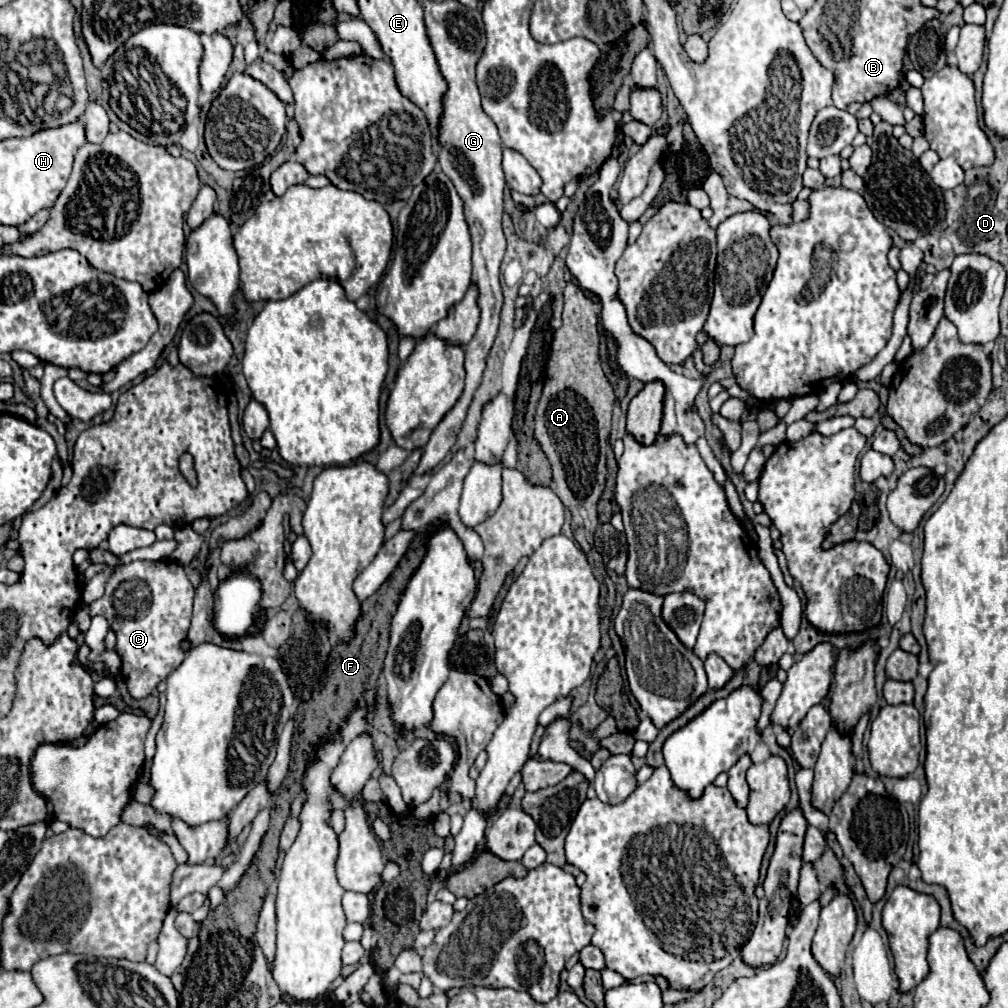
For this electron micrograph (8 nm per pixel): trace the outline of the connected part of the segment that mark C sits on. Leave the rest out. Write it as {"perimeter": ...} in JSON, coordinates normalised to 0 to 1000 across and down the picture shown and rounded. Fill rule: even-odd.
{"perimeter":[[[133,556],[129,560],[121,560],[115,567],[107,573],[103,591],[89,599],[89,609],[103,611],[111,625],[115,627],[115,647],[121,653],[121,669],[125,671],[125,681],[131,692],[145,692],[155,685],[159,675],[163,675],[171,665],[175,665],[181,655],[183,647],[179,645],[179,637],[185,633],[188,623],[190,611],[190,595],[192,595],[192,581],[187,575],[183,563],[169,556],[147,558],[147,556]]]}

